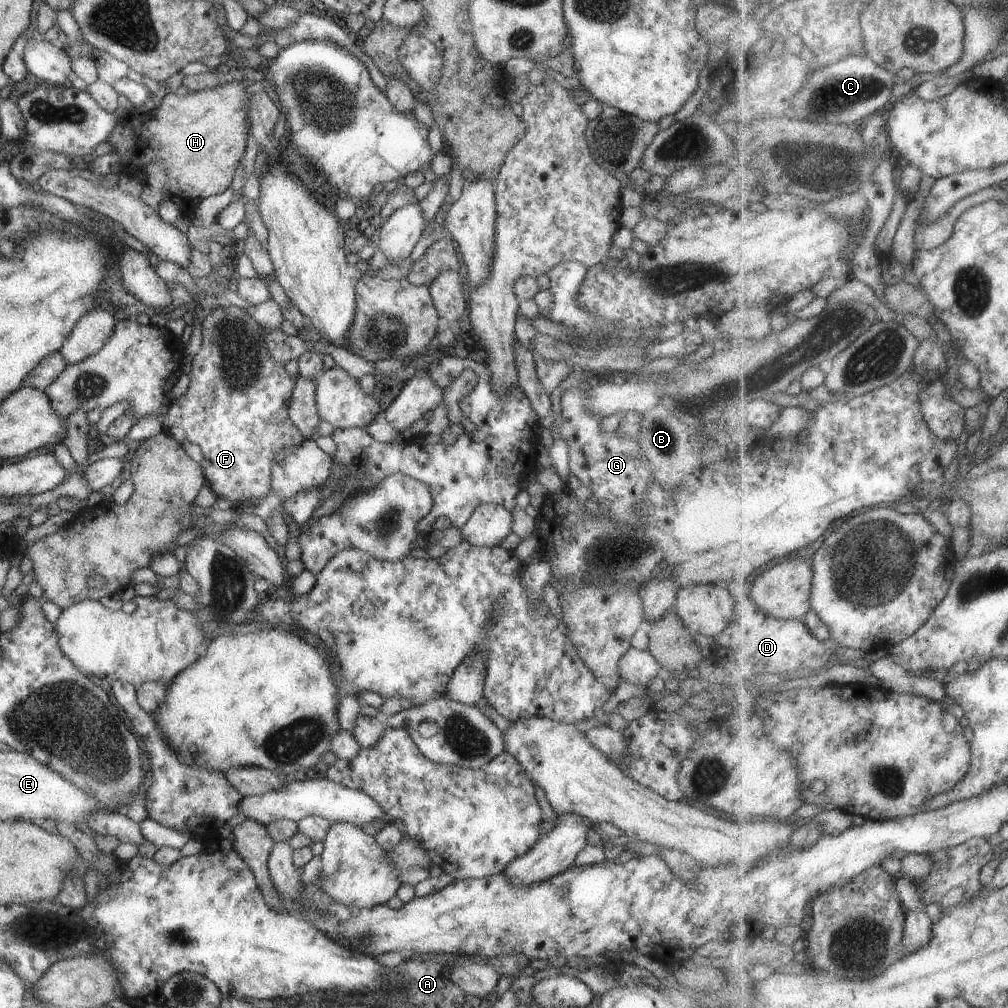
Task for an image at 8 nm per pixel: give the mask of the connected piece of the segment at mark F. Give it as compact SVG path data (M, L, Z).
M228 300L223 306L207 310L202 323L202 345L194 355L190 384L186 393L177 398L167 410L163 431L179 443L189 440L203 452L199 462L206 484L217 496L229 498L235 506L255 498L265 497L270 490L271 470L275 456L283 449L301 445L305 438L290 420L288 402L297 376L289 376L284 366L270 358L261 337L262 326L243 308Z

